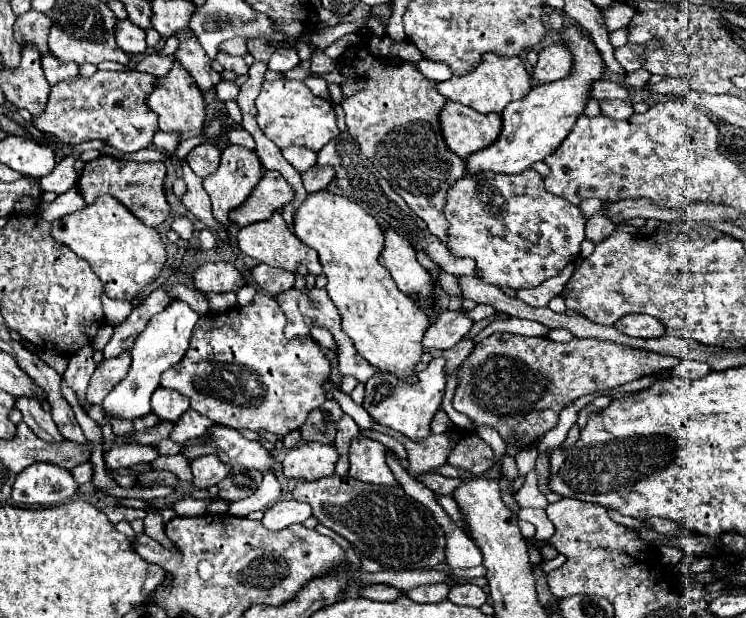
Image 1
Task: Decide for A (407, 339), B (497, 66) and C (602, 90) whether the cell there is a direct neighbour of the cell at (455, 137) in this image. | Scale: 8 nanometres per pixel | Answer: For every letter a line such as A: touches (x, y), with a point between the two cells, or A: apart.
A: apart
B: touches (473, 108)
C: apart

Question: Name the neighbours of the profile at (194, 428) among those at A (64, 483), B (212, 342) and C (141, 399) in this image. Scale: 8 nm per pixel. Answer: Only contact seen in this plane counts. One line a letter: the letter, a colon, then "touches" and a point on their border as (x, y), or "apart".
A: apart
B: touches (202, 414)
C: apart

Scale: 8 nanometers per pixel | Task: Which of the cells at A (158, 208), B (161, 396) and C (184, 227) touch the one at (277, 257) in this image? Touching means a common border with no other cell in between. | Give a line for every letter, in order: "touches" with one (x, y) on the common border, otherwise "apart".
A: apart
B: apart
C: apart

